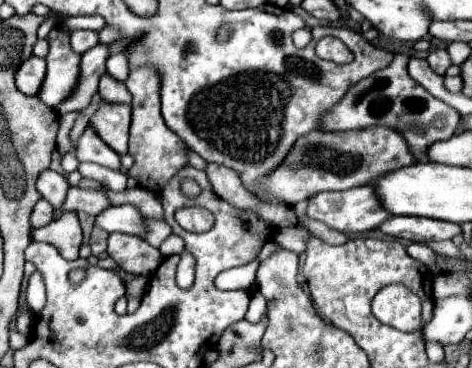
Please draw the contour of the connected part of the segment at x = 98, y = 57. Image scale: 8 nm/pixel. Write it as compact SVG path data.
M97 43L89 51L83 53L81 57L81 77L77 83L75 93L57 107L59 113L69 113L69 111L81 111L89 105L93 93L97 91L99 79L105 73L105 61L109 57L109 45Z

